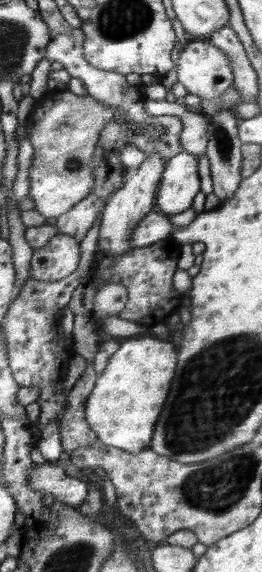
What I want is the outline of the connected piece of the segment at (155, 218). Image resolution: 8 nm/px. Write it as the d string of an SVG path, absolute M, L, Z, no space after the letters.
M149 211L133 229L131 233L131 246L133 249L145 248L152 245L155 241L168 237L173 234L173 224L169 222L168 216Z

